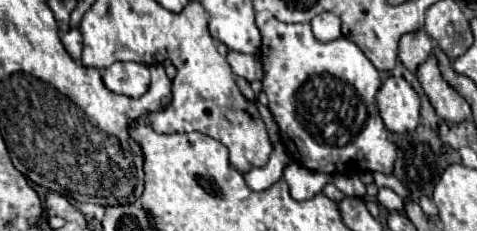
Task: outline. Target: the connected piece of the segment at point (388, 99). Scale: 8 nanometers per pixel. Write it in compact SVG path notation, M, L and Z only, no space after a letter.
M388 76L376 94L376 102L388 132L404 134L420 124L420 98L404 78Z

